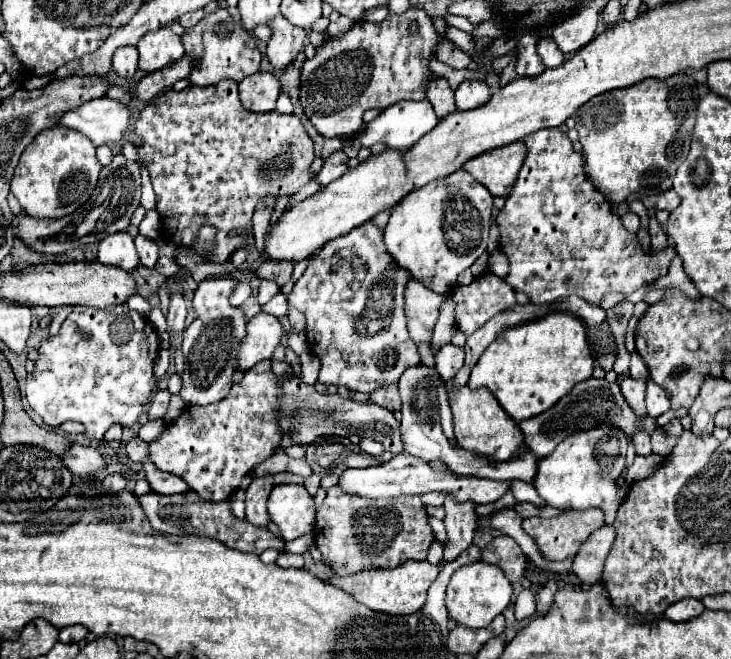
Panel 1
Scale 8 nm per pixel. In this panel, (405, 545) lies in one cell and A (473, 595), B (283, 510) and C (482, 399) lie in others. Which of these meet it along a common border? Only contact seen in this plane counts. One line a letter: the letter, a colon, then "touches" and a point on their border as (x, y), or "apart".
A: apart
B: touches (315, 521)
C: apart

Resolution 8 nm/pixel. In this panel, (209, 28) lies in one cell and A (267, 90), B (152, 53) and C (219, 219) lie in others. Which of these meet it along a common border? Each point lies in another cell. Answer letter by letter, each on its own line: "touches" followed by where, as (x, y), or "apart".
A: touches (248, 75)
B: touches (182, 44)
C: touches (216, 83)

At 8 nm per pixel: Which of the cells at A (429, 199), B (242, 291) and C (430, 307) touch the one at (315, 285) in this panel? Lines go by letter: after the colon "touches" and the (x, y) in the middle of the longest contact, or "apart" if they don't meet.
A: touches (393, 256)
B: apart
C: touches (406, 314)

